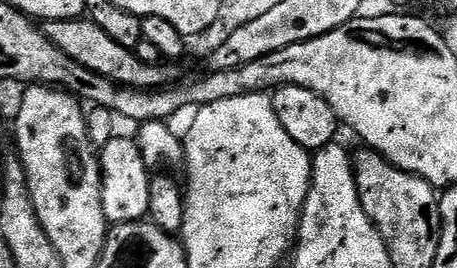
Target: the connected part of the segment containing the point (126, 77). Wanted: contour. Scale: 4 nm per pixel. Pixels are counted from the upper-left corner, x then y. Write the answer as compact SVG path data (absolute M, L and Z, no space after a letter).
M90 19L46 20L43 21L42 31L47 40L54 42L54 46L58 46L62 54L66 54L66 58L78 62L78 66L86 66L86 70L94 70L94 74L102 74L102 78L110 78L115 84L121 84L124 88L162 90L179 81L176 80L180 76L179 63L142 62L142 58L138 58L133 49L118 46L118 42L114 42L114 38L109 38L106 30L102 30L102 26L98 26Z

